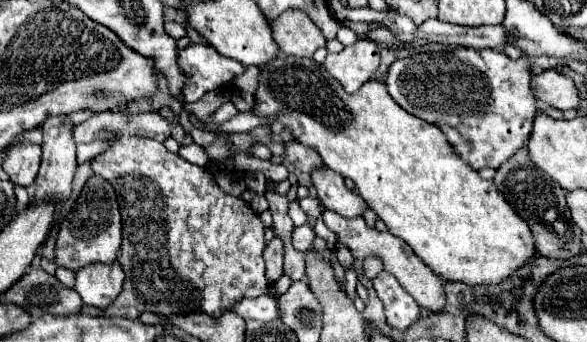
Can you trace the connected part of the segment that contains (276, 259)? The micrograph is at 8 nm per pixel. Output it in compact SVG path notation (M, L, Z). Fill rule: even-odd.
M274 237L264 247L264 263L266 263L266 277L268 281L276 281L282 275L282 259L284 259L284 245L278 237Z

